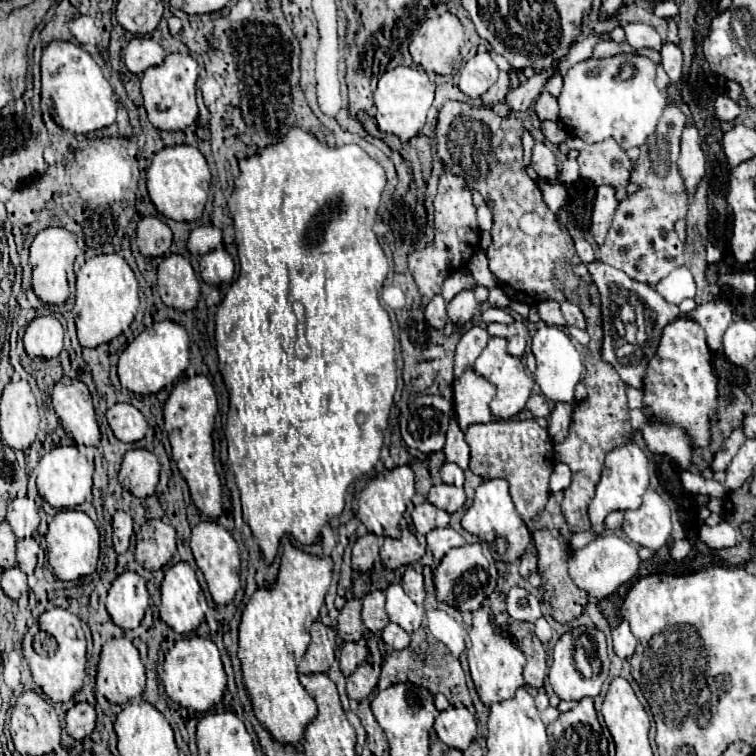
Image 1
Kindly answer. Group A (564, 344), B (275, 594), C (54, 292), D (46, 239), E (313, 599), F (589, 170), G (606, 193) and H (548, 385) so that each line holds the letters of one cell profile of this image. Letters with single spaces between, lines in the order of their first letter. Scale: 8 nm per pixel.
A H
B E
C D
F
G

